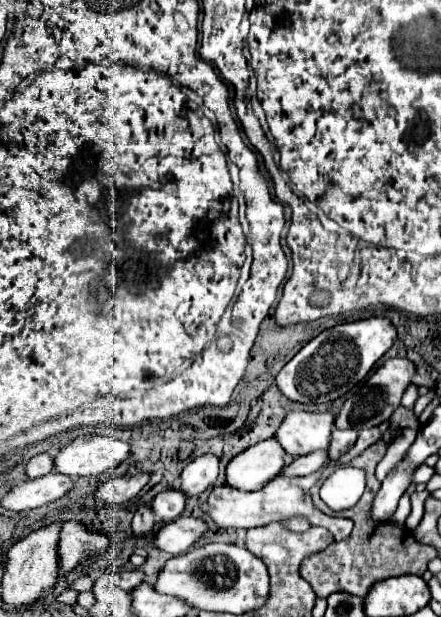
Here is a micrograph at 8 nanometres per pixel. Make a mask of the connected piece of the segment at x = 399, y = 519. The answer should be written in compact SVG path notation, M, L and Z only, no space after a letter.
M409 491L401 497L401 501L399 501L399 507L397 507L397 511L395 511L395 515L389 519L389 523L395 523L395 525L399 525L399 527L405 527L405 519L407 519L407 515L409 515L409 511L411 511L411 503L409 503Z

